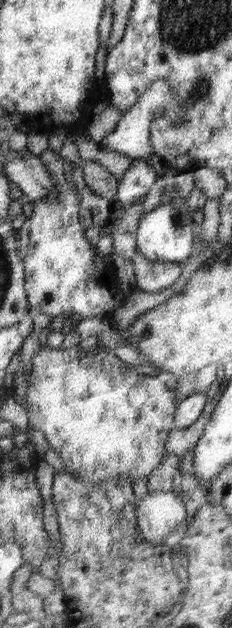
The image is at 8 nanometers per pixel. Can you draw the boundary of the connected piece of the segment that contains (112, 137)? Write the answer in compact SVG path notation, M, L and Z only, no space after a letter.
M165 79L155 81L149 90L141 95L141 100L128 111L123 113L116 129L107 135L100 143L101 149L110 149L118 152L122 156L128 156L130 159L148 159L154 157L154 150L151 146L151 125L158 114L166 114L173 120L181 122L183 120L183 111L186 108L181 105L177 99L175 91Z

